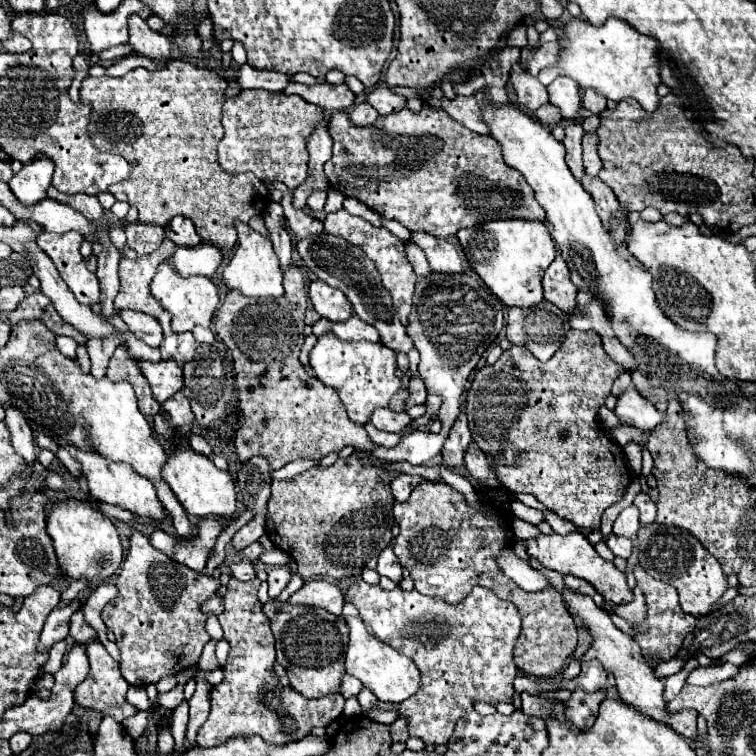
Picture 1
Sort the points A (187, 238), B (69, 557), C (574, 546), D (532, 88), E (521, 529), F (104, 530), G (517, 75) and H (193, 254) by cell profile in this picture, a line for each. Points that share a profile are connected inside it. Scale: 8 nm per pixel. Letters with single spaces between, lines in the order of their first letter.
A
B F
C
D G
E
H

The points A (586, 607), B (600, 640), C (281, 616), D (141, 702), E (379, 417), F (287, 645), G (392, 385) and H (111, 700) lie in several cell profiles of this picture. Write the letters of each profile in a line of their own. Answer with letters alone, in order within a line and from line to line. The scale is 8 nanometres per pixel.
A B
C F
D
E
G
H

